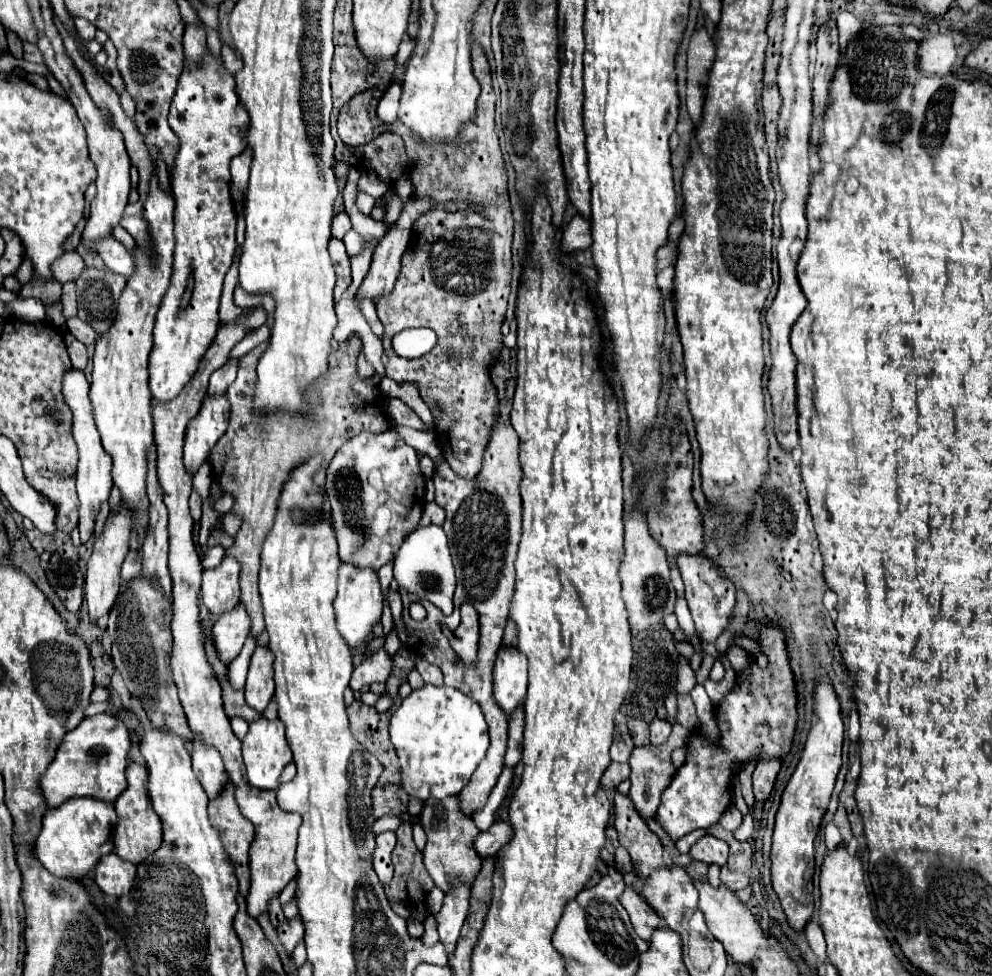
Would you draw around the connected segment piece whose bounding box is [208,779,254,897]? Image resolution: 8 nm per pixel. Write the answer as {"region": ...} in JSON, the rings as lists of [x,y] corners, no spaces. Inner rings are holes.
{"region":[[[228,783],[222,789],[222,795],[210,801],[208,815],[212,825],[220,831],[224,849],[236,867],[236,875],[240,881],[240,893],[246,897],[250,887],[250,865],[248,865],[248,851],[254,837],[252,823],[240,813],[236,799],[234,799],[234,785]]]}

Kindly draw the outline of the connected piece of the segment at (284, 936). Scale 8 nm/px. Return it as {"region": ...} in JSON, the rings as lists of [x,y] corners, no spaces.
{"region":[[[296,917],[292,921],[284,921],[278,927],[278,939],[280,939],[284,951],[290,955],[294,951],[294,947],[304,941],[304,925],[300,923],[300,917]]]}

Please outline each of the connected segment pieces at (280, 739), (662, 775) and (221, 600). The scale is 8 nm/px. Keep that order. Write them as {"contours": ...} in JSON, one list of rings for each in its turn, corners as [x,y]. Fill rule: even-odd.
{"contours":[[[[264,717],[258,719],[256,723],[250,723],[248,735],[242,739],[242,757],[244,757],[248,781],[254,787],[266,789],[266,791],[278,789],[280,787],[280,775],[282,775],[284,767],[292,761],[292,751],[286,743],[286,737],[284,737],[284,725],[278,719],[266,721]]],[[[674,723],[674,729],[672,729],[672,735],[668,739],[668,743],[664,743],[664,747],[656,747],[656,745],[644,745],[644,747],[636,747],[630,755],[630,767],[632,767],[632,775],[630,775],[630,781],[632,781],[632,787],[630,787],[630,799],[634,803],[634,807],[640,811],[640,817],[644,821],[648,819],[654,819],[656,815],[656,809],[660,805],[660,797],[662,797],[662,791],[670,785],[672,781],[672,775],[676,773],[676,767],[672,765],[672,751],[680,745],[686,745],[688,743],[688,737],[682,737],[682,727],[680,723]]],[[[224,557],[220,567],[204,571],[202,601],[214,617],[232,611],[240,603],[238,573],[240,573],[240,565],[228,557]]]]}

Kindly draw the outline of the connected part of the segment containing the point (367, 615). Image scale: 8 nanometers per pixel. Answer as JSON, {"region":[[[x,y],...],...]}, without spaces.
{"region":[[[342,563],[338,575],[338,595],[334,599],[334,611],[336,611],[336,629],[350,649],[360,649],[364,641],[372,637],[372,629],[380,621],[382,609],[384,609],[384,597],[382,597],[382,587],[378,583],[378,575],[374,571],[360,571],[358,567],[348,567],[348,563]]]}

